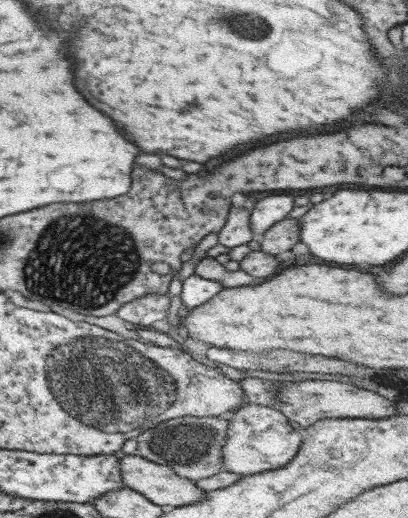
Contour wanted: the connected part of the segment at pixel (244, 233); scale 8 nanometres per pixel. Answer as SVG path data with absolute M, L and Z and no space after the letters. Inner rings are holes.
M231 206L225 217L225 223L218 230L218 245L224 245L231 249L254 239L254 233L250 231L248 216L250 216L250 209Z

